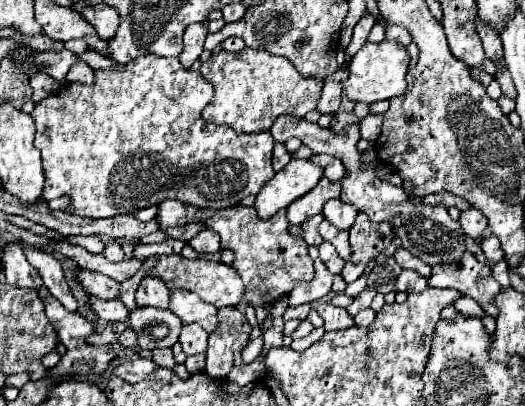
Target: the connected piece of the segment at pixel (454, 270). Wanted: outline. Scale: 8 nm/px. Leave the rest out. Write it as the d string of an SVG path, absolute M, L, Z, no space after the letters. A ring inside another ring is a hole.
M464 251L458 261L434 265L432 275L428 277L428 285L458 289L460 293L472 297L488 315L496 317L498 307L494 297L502 287L492 277L490 267L478 263L478 259L468 251Z

